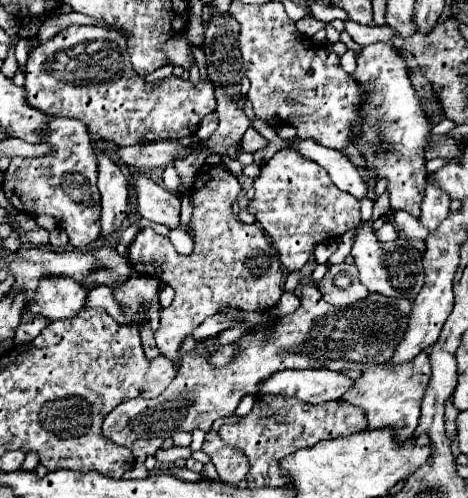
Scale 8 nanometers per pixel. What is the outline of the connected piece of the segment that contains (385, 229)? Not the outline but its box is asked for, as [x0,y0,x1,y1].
[376,221,398,241]

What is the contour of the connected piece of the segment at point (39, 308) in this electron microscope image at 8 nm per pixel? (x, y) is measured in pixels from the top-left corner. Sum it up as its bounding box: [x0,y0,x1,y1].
[26,279,88,319]

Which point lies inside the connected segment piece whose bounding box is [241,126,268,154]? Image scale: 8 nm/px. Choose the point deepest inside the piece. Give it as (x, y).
(252, 141)

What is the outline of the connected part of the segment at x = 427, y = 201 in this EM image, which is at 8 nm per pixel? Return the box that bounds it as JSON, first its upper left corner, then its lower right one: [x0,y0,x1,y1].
[418,183,450,231]

